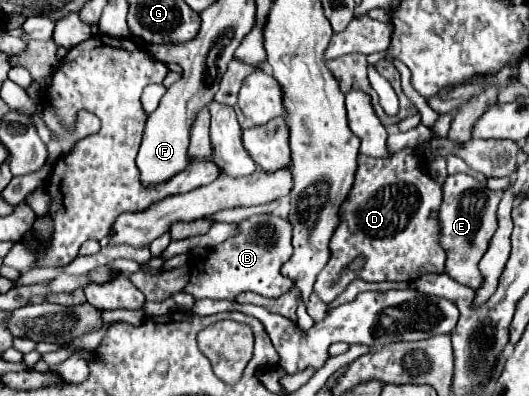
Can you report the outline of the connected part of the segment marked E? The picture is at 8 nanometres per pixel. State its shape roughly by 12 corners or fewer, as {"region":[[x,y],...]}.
{"region":[[467,174],[441,202],[445,272],[473,290],[501,198]]}

